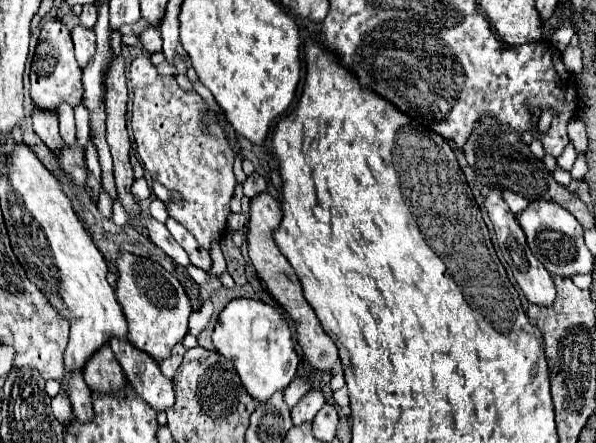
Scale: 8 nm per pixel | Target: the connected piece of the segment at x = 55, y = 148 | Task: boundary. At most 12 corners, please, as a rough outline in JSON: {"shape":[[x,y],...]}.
{"shape":[[33,112],[33,130],[55,156],[65,142],[55,114]]}

